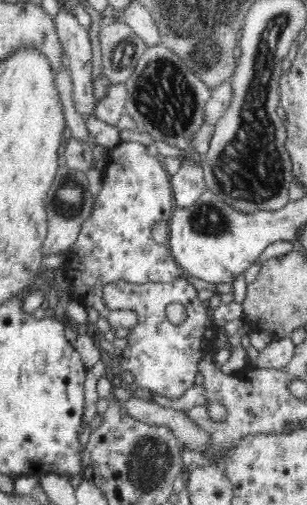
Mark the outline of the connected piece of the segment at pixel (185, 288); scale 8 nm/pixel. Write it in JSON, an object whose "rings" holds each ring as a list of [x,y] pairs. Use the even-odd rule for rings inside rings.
{"rings":[[[186,278],[157,284],[136,285],[118,280],[106,284],[102,300],[110,310],[130,309],[138,315],[138,324],[130,331],[128,345],[117,352],[115,375],[129,370],[136,377],[138,387],[150,390],[153,394],[170,399],[178,399],[195,385],[195,377],[202,360],[202,353],[208,341],[215,339],[215,325],[207,302],[198,298],[197,289]],[[170,303],[181,303],[186,308],[186,319],[180,325],[172,325],[166,317],[166,307]]]}

